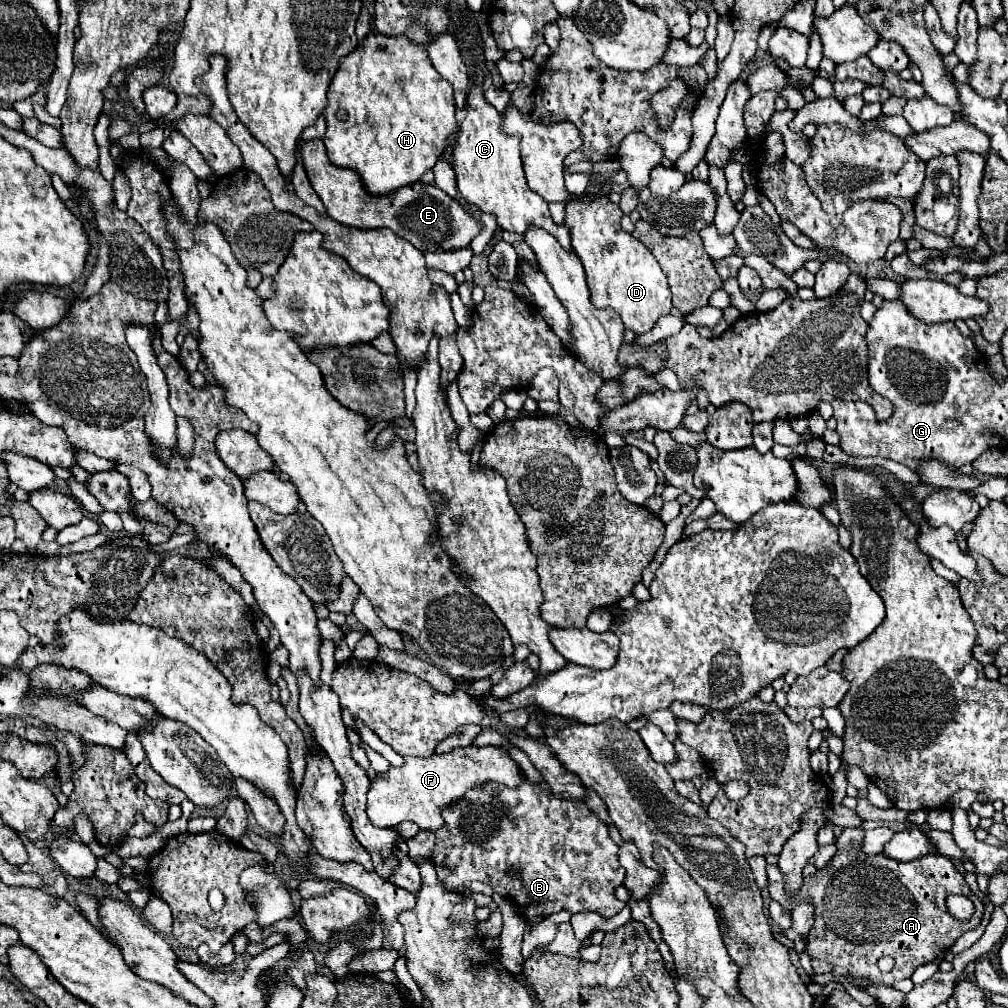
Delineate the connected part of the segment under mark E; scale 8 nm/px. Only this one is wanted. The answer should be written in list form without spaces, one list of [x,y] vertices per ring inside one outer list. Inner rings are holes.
[[[321,139],[301,141],[299,143],[303,165],[307,171],[307,177],[321,197],[327,213],[331,219],[335,219],[341,225],[357,227],[357,229],[381,229],[387,227],[399,237],[407,239],[411,245],[415,245],[419,251],[453,251],[457,247],[465,247],[465,243],[471,243],[475,235],[481,231],[481,221],[471,217],[457,199],[449,197],[445,191],[433,185],[425,185],[421,181],[401,187],[395,193],[373,197],[365,193],[365,187],[359,179],[359,175],[351,169],[339,169],[331,165],[327,159],[327,151]]]

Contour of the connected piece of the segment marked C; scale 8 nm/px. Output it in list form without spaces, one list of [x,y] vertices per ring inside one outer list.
[[[475,75],[475,87],[467,97],[467,115],[461,123],[453,149],[453,167],[457,171],[459,193],[467,203],[475,203],[485,213],[495,215],[501,229],[523,235],[529,227],[541,227],[551,233],[565,251],[573,251],[569,229],[565,225],[557,225],[549,215],[547,201],[527,187],[517,137],[501,135],[501,113],[485,101],[481,81],[483,75]]]

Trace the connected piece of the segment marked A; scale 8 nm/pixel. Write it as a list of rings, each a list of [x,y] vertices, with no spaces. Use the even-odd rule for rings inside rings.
[[[843,829],[835,843],[835,857],[815,875],[805,877],[805,887],[801,887],[801,895],[797,895],[797,903],[809,901],[817,907],[807,953],[813,959],[825,959],[845,967],[855,979],[867,977],[877,985],[893,985],[899,979],[911,977],[919,965],[935,961],[937,955],[943,949],[951,949],[965,931],[975,929],[983,917],[983,903],[969,889],[951,859],[929,853],[901,863],[881,853],[865,855],[861,851],[861,839],[863,829]],[[955,893],[973,901],[973,919],[959,921],[949,915],[945,899]],[[881,957],[895,959],[895,967],[889,973],[879,971],[877,961]]]

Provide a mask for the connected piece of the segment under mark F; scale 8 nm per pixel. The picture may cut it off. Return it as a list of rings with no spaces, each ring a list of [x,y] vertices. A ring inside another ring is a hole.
[[[455,747],[449,753],[435,753],[431,757],[405,757],[403,767],[389,767],[385,773],[377,773],[375,779],[371,779],[369,795],[367,795],[367,817],[375,827],[395,827],[403,821],[413,821],[419,825],[419,829],[437,829],[441,827],[443,819],[439,809],[453,803],[455,799],[461,799],[461,795],[471,789],[479,787],[485,781],[497,781],[507,787],[517,787],[523,783],[523,773],[517,767],[517,763],[501,749],[497,747]]]

